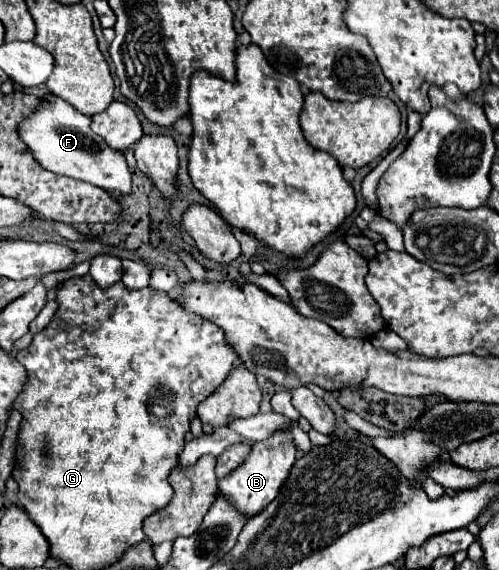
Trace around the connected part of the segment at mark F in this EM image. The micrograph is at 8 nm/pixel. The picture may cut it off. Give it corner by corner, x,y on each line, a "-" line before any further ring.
45,95
41,107
19,125
19,135
35,155
35,159
49,171
87,181
109,191
115,197
131,195
131,171
121,151
111,149
105,139
91,131
91,117
79,113
67,101
55,95

